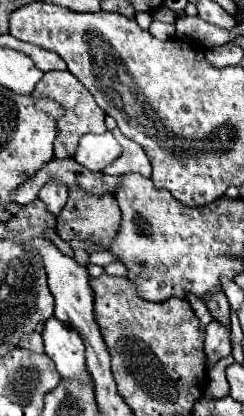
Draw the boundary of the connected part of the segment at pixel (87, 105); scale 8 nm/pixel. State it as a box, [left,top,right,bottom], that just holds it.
[33,72,105,158]

